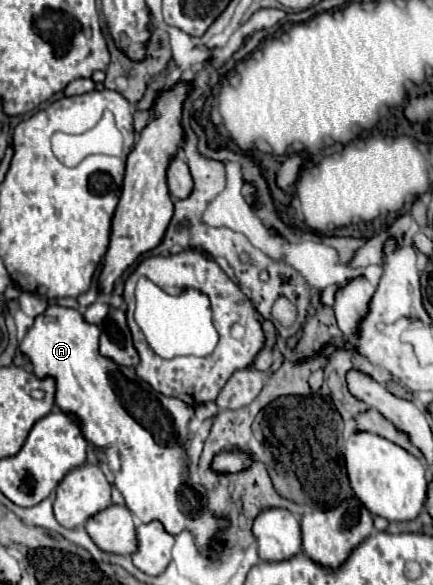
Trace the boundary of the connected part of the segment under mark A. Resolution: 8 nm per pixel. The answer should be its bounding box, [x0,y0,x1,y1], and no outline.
[19,305,227,557]

